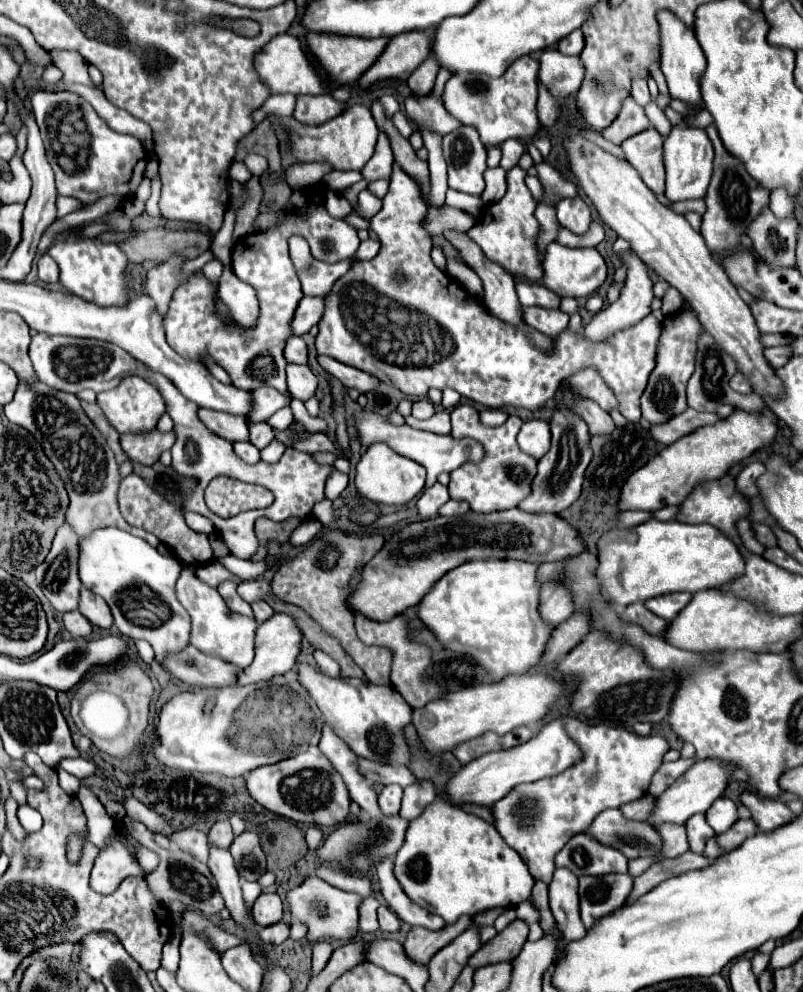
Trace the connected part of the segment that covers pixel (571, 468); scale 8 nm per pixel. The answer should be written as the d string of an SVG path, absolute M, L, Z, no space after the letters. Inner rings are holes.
M560 392L556 394L560 400L560 410L554 412L550 426L552 426L552 448L538 460L538 474L532 480L530 494L518 504L520 510L530 514L560 514L566 510L578 496L584 480L584 472L592 460L590 448L590 432L588 426L580 420L580 416L568 412L562 404Z

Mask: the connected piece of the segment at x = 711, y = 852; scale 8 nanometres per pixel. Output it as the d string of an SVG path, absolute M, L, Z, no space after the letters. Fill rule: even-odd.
M712 836L712 838L706 842L706 850L704 850L704 854L706 854L706 856L710 856L710 860L716 860L716 858L720 858L720 856L728 854L728 850L724 852L724 850L720 848L720 844L716 842L716 836Z

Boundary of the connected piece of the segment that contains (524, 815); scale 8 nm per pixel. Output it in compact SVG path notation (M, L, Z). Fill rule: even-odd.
M564 716L562 720L568 736L580 744L582 758L572 768L566 768L552 778L512 788L492 806L494 826L500 836L526 858L530 874L546 884L550 884L556 870L554 856L560 848L564 848L572 836L586 832L600 812L620 808L622 804L644 796L652 774L662 764L662 756L670 750L662 736L636 736L624 728L610 728L604 724L588 726L570 716Z

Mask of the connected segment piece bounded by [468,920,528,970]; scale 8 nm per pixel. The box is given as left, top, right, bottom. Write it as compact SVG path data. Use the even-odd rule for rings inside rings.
M514 920L510 926L506 926L502 932L498 932L494 936L494 940L482 944L482 948L470 956L468 966L478 970L486 964L512 962L518 956L518 952L522 950L526 936L528 936L528 926L522 920Z

